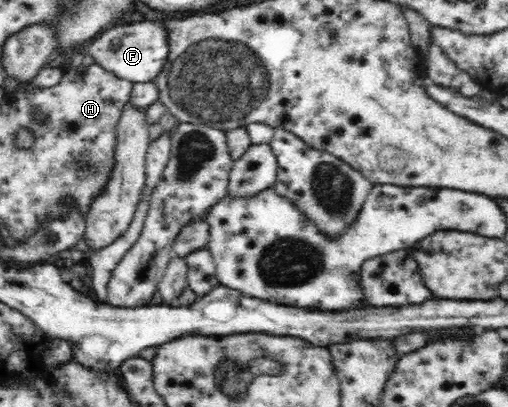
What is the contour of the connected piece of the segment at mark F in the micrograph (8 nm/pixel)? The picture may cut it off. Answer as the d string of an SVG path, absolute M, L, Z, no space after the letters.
M132 23L106 29L98 35L88 47L96 64L116 74L116 77L135 83L156 82L161 71L166 67L169 58L169 43L167 33L158 23Z

